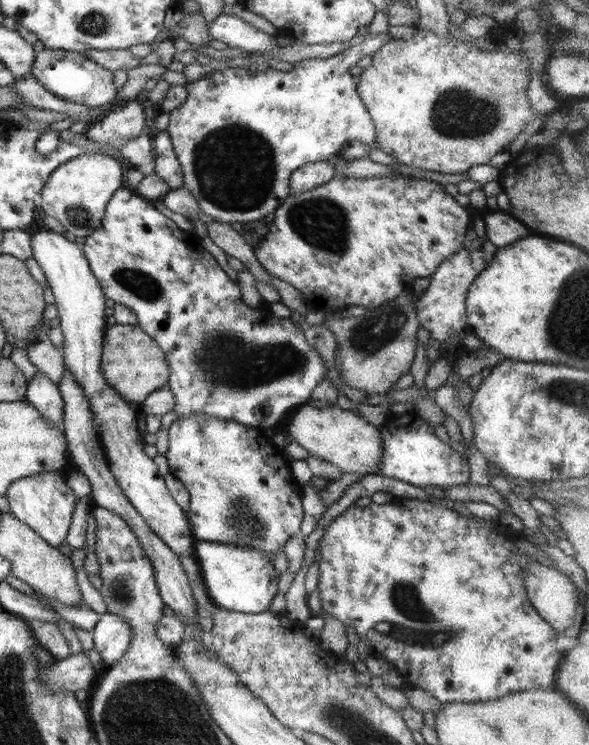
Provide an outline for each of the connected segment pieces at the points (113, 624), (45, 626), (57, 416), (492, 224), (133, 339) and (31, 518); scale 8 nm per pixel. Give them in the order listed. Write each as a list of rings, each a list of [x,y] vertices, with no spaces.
[[[104,613],[93,628],[94,650],[100,653],[105,670],[117,663],[133,639],[133,628],[121,616]]]
[[[25,617],[24,620],[31,626],[38,646],[42,649],[46,648],[55,661],[64,660],[72,655],[68,640],[62,635],[57,623]]]
[[[38,371],[27,382],[25,400],[35,406],[47,421],[60,426],[63,421],[64,401],[59,386],[46,374]]]
[[[508,212],[487,214],[483,217],[483,220],[488,240],[497,247],[512,244],[530,234],[530,230],[521,221],[509,215]]]
[[[114,324],[105,331],[101,371],[105,381],[124,399],[138,407],[155,390],[167,386],[170,369],[165,354],[138,326]]]
[[[50,471],[36,476],[14,480],[5,494],[10,512],[34,529],[50,546],[58,548],[66,542],[68,528],[73,522],[73,512],[76,508],[77,496],[66,484],[65,473]]]

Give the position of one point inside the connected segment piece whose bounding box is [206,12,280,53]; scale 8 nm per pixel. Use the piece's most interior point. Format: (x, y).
(235, 32)

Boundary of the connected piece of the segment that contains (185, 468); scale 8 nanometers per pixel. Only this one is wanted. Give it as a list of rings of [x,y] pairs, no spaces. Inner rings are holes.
[[[190,415],[176,419],[168,429],[166,458],[170,473],[188,490],[190,499],[186,516],[196,542],[228,543],[267,552],[274,556],[287,540],[300,534],[303,521],[302,484],[292,476],[291,464],[275,440],[257,427],[247,427],[235,420],[215,416]]]

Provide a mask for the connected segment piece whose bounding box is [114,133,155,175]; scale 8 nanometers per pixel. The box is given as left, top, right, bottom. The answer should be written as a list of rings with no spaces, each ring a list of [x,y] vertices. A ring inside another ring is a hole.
[[[142,133],[134,140],[127,140],[124,144],[114,147],[128,160],[128,166],[139,169],[144,175],[155,172],[153,140],[148,134]]]

